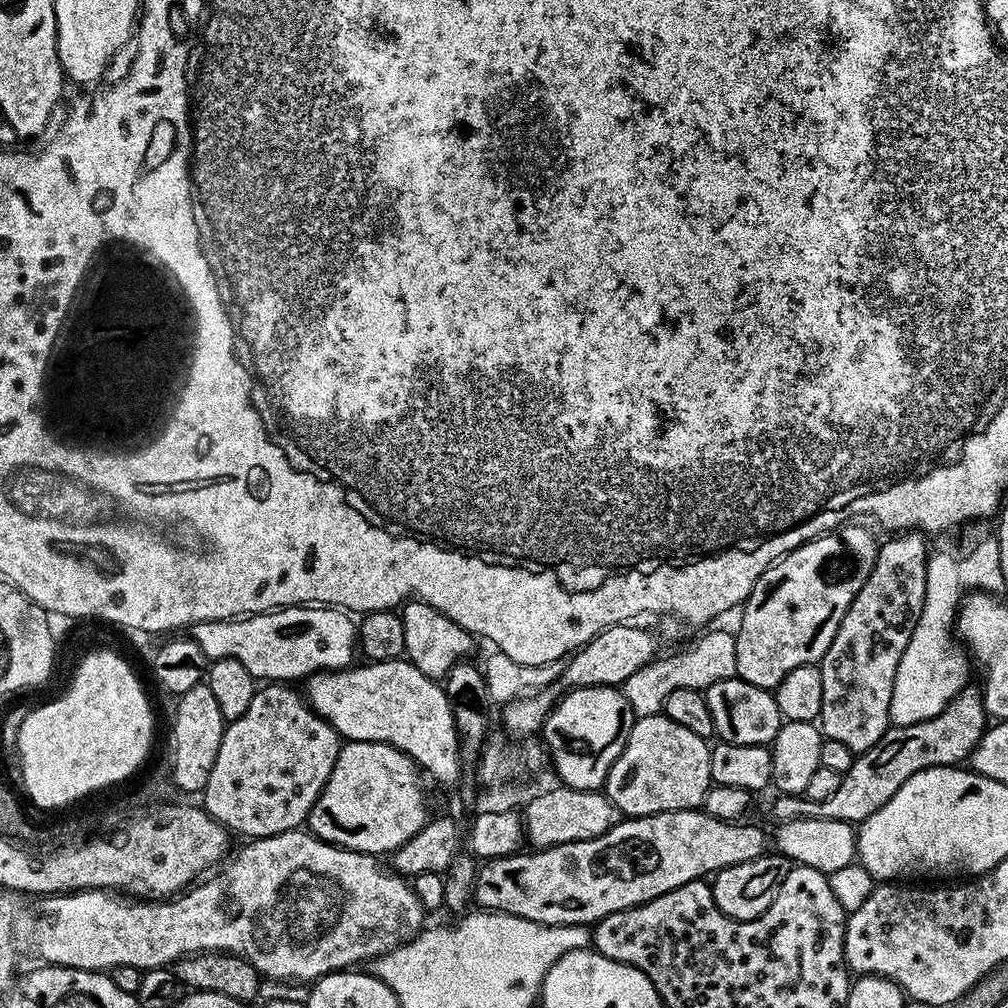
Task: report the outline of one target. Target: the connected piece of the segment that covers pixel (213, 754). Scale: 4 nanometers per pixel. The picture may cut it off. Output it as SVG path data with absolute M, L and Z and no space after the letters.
M201 682L190 690L179 693L176 704L176 717L172 720L172 756L170 763L174 765L174 784L181 793L203 793L206 782L210 778L210 770L218 758L218 746L224 737L226 721L222 718L222 710L218 710L218 701L214 694L210 694L210 686L207 682Z

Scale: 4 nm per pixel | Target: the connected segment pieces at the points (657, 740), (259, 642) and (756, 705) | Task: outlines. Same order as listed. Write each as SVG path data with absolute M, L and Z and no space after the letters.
M663 714L641 716L630 730L630 738L608 775L606 794L628 818L676 812L679 808L700 808L713 783L709 741L686 730Z
M297 606L295 608L278 608L271 612L258 612L243 618L233 618L231 620L204 620L201 624L193 624L190 628L190 638L200 647L205 661L221 660L222 658L234 658L250 670L250 674L255 676L260 682L296 682L303 681L305 678L314 675L315 672L331 672L341 668L349 667L353 663L352 655L358 652L358 624L347 611L331 606Z
M736 676L716 681L706 689L708 713L712 718L715 735L729 744L746 746L768 746L776 739L785 718L778 710L775 691L759 688Z

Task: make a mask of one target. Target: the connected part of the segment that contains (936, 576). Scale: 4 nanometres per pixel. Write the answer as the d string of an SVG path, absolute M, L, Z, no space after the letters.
M969 523L963 529L961 540L950 541L928 561L922 614L918 618L918 626L914 626L914 634L910 634L910 642L906 642L902 662L898 662L898 670L894 674L890 720L897 728L926 722L942 714L944 707L969 683L969 657L954 631L961 603L977 590L996 590L992 588L1005 587L1006 584L1000 573L1000 542L990 524Z

